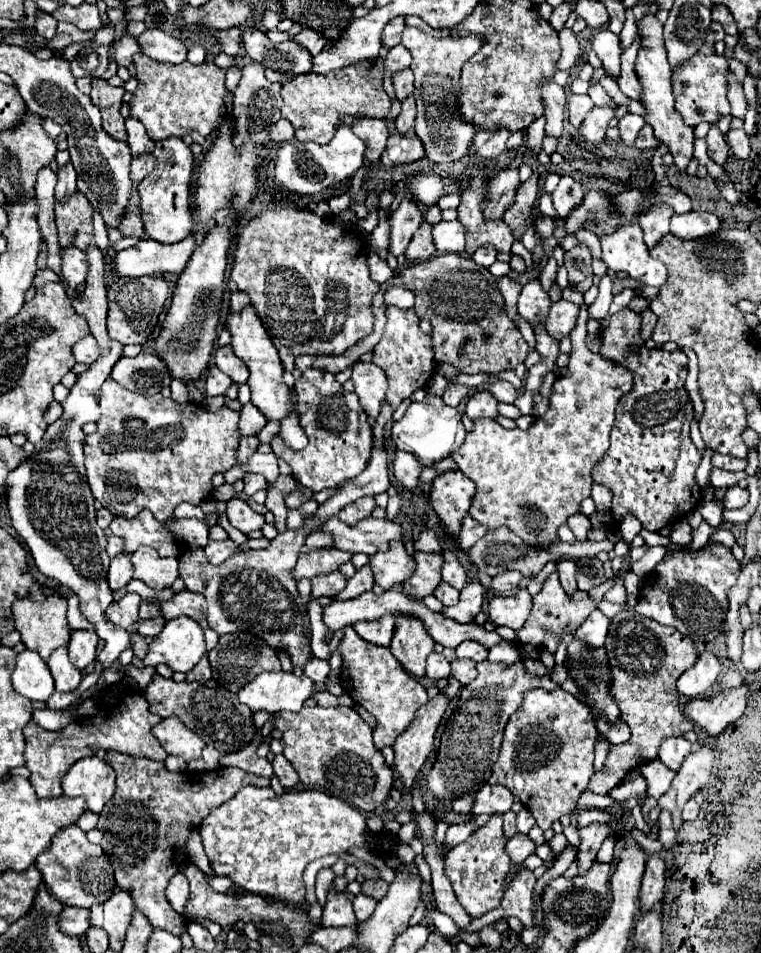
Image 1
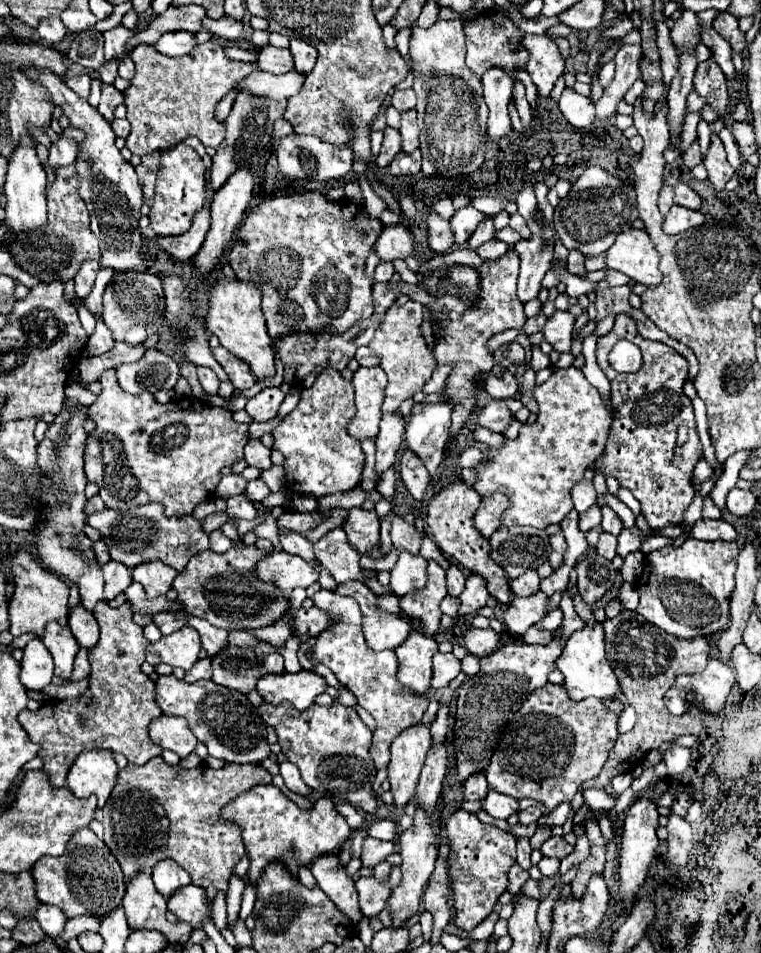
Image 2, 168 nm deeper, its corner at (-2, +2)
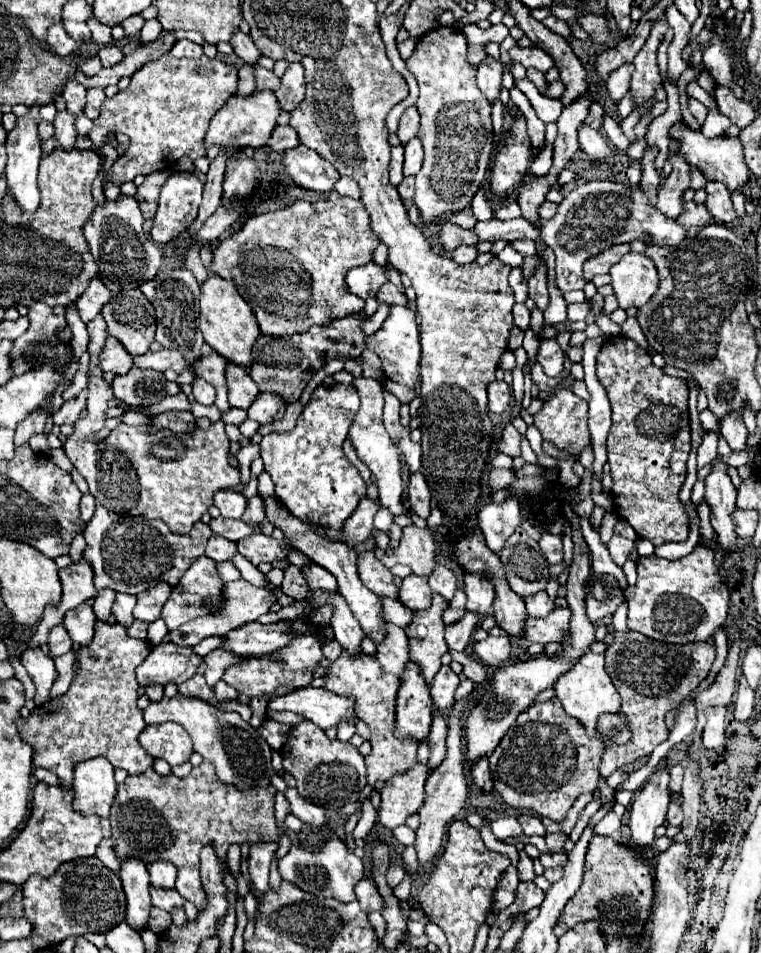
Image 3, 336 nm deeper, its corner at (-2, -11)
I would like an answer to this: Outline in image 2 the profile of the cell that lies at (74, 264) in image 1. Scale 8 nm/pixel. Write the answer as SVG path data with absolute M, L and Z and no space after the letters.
M88 259L88 261L84 261L84 263L82 263L80 271L76 273L74 283L76 283L76 295L78 295L80 299L86 299L86 297L90 295L98 267L100 267L100 263L98 263L98 261L90 261L90 259Z

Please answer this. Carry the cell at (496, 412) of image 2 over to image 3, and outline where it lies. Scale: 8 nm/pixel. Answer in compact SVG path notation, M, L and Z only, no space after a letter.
M506 424L504 428L504 434L502 434L502 440L498 444L498 450L502 454L508 454L508 456L520 456L520 440L522 436L518 434L518 430L512 426L512 424Z

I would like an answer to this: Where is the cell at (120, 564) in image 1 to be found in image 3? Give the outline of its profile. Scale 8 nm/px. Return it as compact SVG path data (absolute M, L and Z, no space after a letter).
M110 588L102 590L98 596L96 596L96 602L94 602L94 614L98 620L106 622L108 616L110 616L110 610L112 610L112 604L114 604L114 592L110 592Z

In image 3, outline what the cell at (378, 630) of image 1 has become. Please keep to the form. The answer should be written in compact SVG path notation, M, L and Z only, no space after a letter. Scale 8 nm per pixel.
M386 624L386 628L388 628L388 634L386 634L386 640L378 646L376 660L380 662L384 672L390 672L394 676L402 676L406 662L410 660L406 632L402 628L394 628L390 624Z

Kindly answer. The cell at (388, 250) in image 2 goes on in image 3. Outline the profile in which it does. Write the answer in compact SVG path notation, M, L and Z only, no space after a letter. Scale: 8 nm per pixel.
M374 262L358 266L358 268L352 268L346 274L344 284L346 284L350 294L356 294L362 300L374 298L378 288L386 282L386 268L388 266L378 266Z

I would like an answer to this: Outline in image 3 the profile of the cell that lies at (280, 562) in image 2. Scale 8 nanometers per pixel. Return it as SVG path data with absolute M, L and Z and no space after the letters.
M246 580L226 582L222 588L222 596L224 596L224 600L222 600L218 612L214 612L212 616L200 616L200 618L190 620L188 624L182 624L178 630L168 634L170 640L178 646L194 646L208 636L224 636L226 632L230 632L242 624L254 622L262 614L268 614L270 606L276 602L276 596L270 592L270 588L256 588L256 586L248 584Z

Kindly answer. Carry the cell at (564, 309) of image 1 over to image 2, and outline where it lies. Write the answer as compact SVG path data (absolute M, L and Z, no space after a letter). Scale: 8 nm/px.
M556 309L552 317L546 319L544 325L544 339L560 353L570 353L572 347L572 331L574 331L576 317L570 311Z

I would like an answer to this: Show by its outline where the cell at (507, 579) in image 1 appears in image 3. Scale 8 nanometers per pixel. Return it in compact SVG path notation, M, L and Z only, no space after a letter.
M538 592L538 594L534 594L534 596L526 596L524 602L526 602L528 614L530 614L532 618L544 618L544 616L548 616L548 614L556 608L554 600L552 600L546 592Z

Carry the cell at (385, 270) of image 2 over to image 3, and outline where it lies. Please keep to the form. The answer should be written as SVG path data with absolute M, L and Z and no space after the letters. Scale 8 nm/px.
M386 282L378 290L376 300L378 300L378 304L402 304L402 306L406 306L406 302L408 302L408 298L400 292L400 288L394 286L394 284L390 284L390 282Z

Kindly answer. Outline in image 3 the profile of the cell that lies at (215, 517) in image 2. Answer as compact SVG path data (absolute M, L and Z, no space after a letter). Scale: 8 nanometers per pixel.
M218 516L218 518L212 518L210 524L212 532L228 538L228 540L240 540L242 536L250 536L254 532L260 532L260 526L256 528L250 528L248 524L244 524L242 520L232 520L232 518L224 518L224 516Z

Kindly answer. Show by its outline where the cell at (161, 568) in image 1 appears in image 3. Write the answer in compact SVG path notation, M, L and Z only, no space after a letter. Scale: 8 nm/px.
M156 584L154 588L148 588L146 592L140 592L136 596L138 602L136 602L136 608L132 612L134 618L142 620L146 624L158 620L164 602L170 598L170 592L172 592L170 584Z

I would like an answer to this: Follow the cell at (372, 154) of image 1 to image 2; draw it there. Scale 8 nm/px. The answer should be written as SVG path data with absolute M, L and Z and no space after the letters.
M386 127L384 129L384 141L382 141L382 153L378 155L376 159L376 165L378 167L386 167L394 155L398 155L402 151L402 145L400 145L400 133L392 127Z

